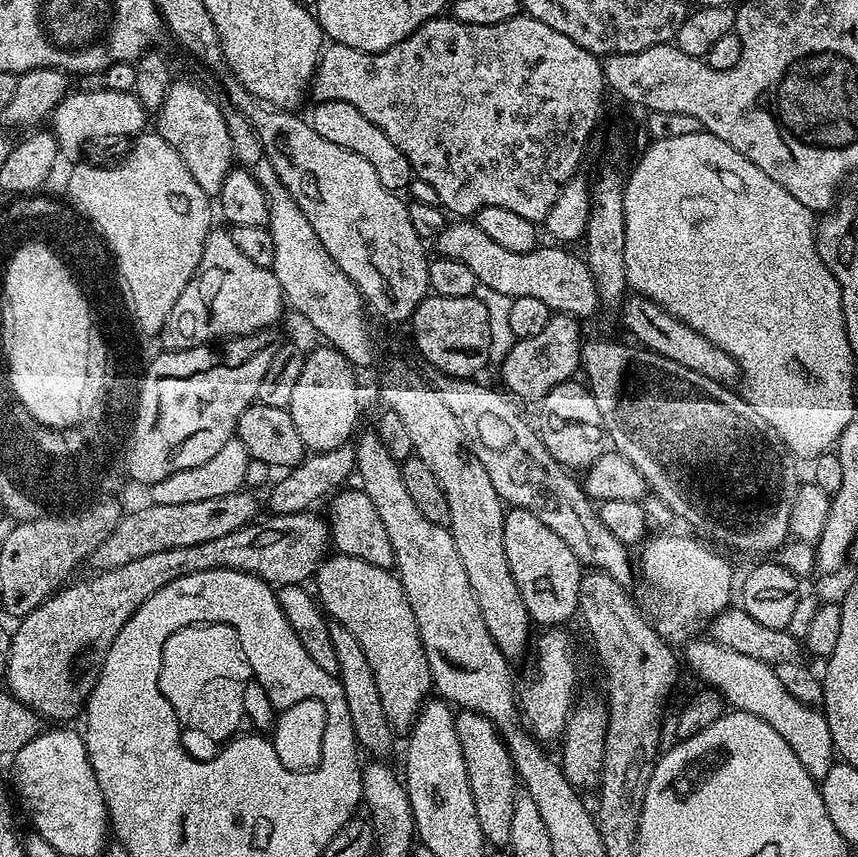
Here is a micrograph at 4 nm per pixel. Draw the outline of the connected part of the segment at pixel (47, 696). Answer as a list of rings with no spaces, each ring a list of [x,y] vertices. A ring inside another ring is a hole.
[[[312,510],[281,516],[272,514],[269,520],[247,524],[245,528],[234,530],[234,534],[194,546],[158,550],[158,554],[134,558],[134,562],[126,562],[126,566],[105,568],[89,575],[88,610],[84,610],[88,616],[70,616],[60,618],[70,622],[58,622],[54,608],[43,603],[17,623],[20,625],[12,632],[8,659],[7,691],[45,721],[72,722],[68,720],[76,715],[77,719],[85,711],[87,698],[102,674],[102,665],[106,654],[110,654],[110,646],[114,646],[114,638],[118,638],[118,630],[122,630],[138,606],[158,594],[162,586],[186,578],[186,574],[219,568],[233,568],[262,578],[273,586],[311,581],[330,552],[328,525],[323,515],[316,514]]]

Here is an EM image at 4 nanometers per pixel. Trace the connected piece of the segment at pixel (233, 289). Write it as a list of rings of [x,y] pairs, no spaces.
[[[216,226],[206,238],[196,273],[190,278],[186,290],[182,290],[178,302],[174,302],[174,310],[170,310],[170,318],[166,318],[158,334],[159,347],[177,352],[216,342],[212,340],[219,336],[249,336],[251,332],[262,332],[276,326],[283,312],[286,312],[286,301],[271,268],[250,262],[250,258],[234,246],[231,231]]]

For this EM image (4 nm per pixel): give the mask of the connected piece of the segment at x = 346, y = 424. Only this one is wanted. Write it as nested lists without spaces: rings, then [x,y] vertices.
[[[319,347],[305,355],[302,374],[298,374],[298,382],[294,382],[294,395],[287,406],[298,435],[309,453],[329,452],[345,447],[353,439],[352,431],[360,420],[360,396],[356,393],[357,373],[336,348]]]

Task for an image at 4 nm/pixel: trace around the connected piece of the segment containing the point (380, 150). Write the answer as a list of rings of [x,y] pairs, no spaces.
[[[321,100],[311,106],[313,108],[310,123],[314,130],[327,141],[334,142],[335,145],[345,147],[346,150],[354,151],[360,157],[366,158],[366,162],[374,166],[382,186],[386,186],[391,192],[399,193],[412,183],[414,173],[406,154],[402,154],[402,150],[398,150],[398,146],[394,146],[394,142],[390,142],[390,138],[386,138],[386,134],[378,130],[378,126],[374,126],[374,122],[366,118],[366,114],[362,114],[362,110],[358,110],[350,102],[334,102],[333,100]]]

